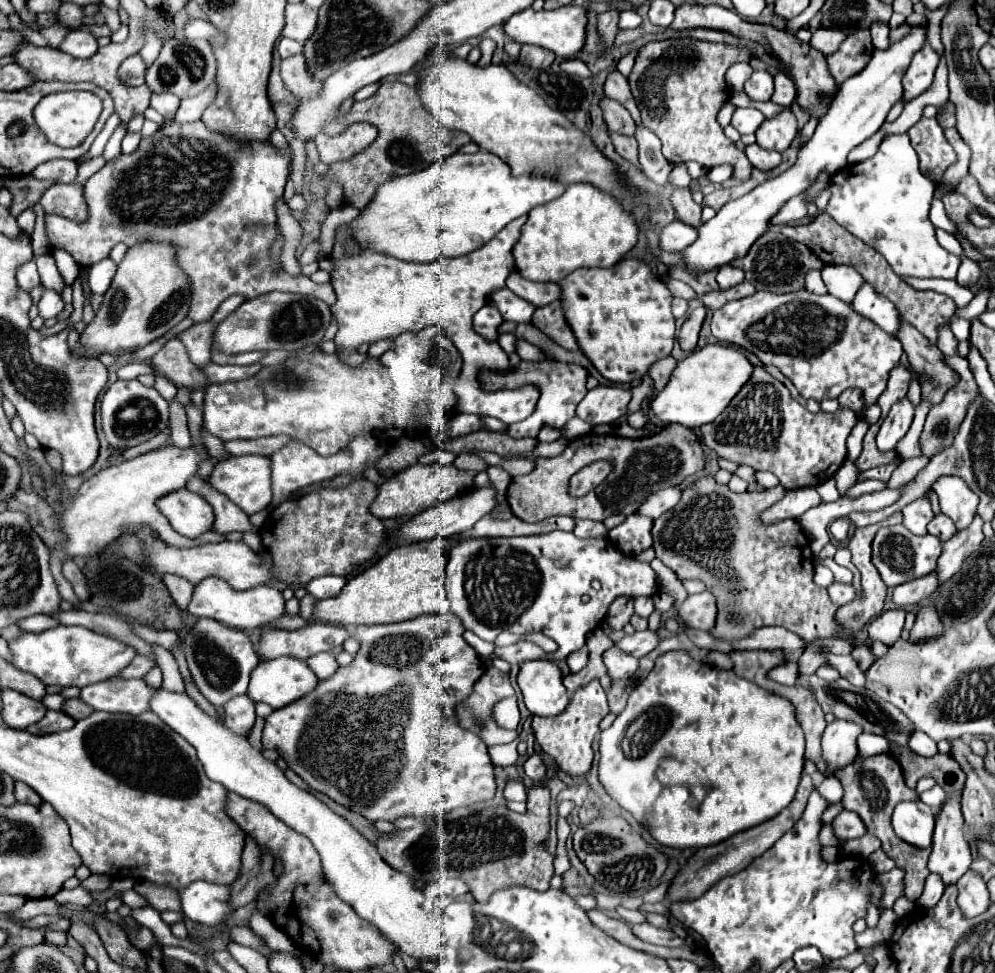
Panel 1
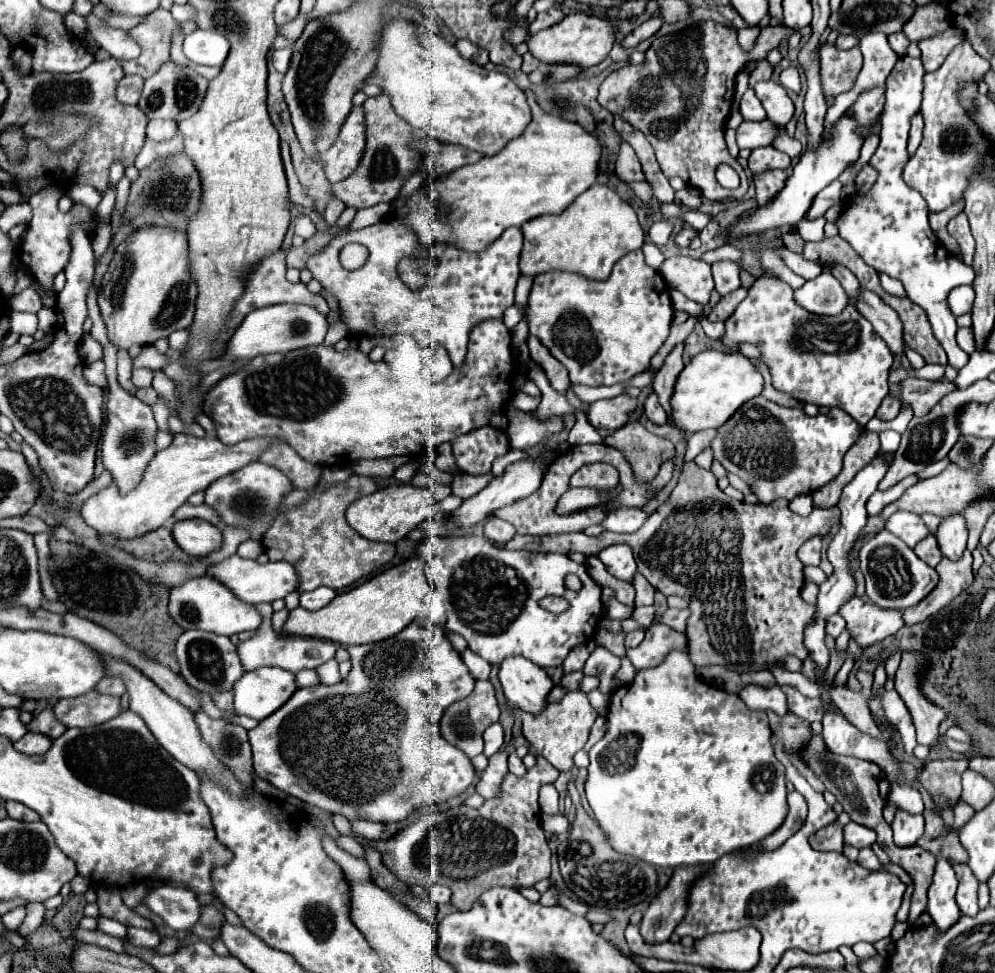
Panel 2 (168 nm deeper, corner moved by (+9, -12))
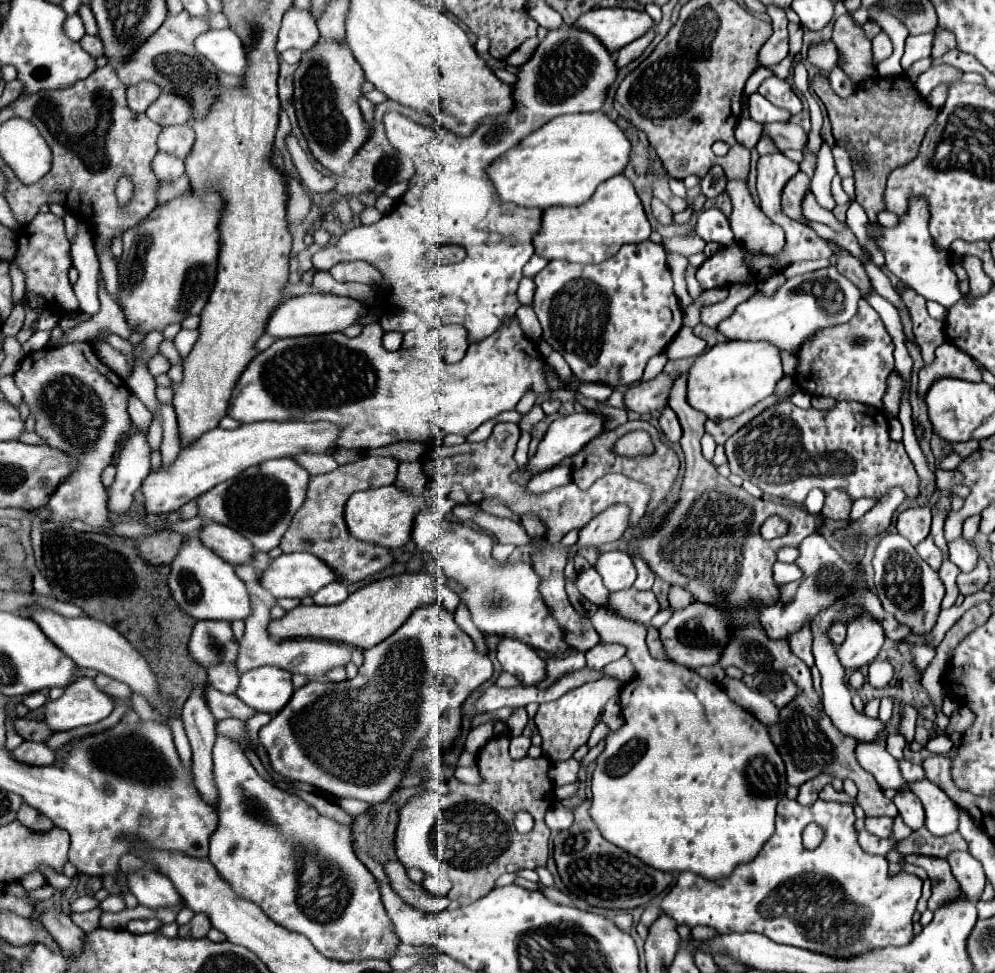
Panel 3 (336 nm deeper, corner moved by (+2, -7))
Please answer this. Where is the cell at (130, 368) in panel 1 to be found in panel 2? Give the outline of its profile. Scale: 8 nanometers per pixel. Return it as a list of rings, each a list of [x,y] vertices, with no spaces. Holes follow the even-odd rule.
[[[146,368],[133,369],[132,371],[132,382],[137,388],[150,387],[153,377],[153,371]]]

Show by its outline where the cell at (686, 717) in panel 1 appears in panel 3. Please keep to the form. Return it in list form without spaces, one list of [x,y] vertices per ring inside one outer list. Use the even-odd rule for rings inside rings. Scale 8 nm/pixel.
[[[606,604],[598,606],[598,611],[592,616],[591,621],[596,632],[598,632],[598,636],[600,636],[600,642],[618,642],[626,648],[626,656],[632,660],[632,664],[636,668],[636,678],[632,682],[624,684],[622,690],[620,690],[620,706],[622,706],[624,724],[616,732],[608,734],[602,754],[596,758],[596,770],[592,774],[590,816],[596,820],[600,834],[608,842],[620,846],[622,850],[630,852],[632,856],[638,856],[640,860],[644,860],[652,868],[660,868],[664,872],[692,870],[696,874],[702,874],[708,880],[718,880],[718,878],[728,876],[734,870],[736,864],[752,860],[760,852],[762,844],[774,834],[776,804],[780,802],[780,798],[784,798],[786,788],[788,788],[784,760],[778,754],[776,744],[772,744],[772,738],[768,736],[768,728],[756,716],[752,716],[748,710],[744,710],[734,700],[730,700],[730,696],[726,694],[726,690],[718,682],[710,682],[710,680],[698,676],[694,670],[684,668],[676,662],[652,658],[648,648],[646,648],[647,629],[640,622],[632,622],[624,616],[616,616],[616,612],[610,612],[606,608]]]

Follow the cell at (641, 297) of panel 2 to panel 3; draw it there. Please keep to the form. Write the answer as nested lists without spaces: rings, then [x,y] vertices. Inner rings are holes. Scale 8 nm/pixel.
[[[650,240],[626,244],[604,264],[572,264],[568,260],[552,260],[540,274],[534,276],[534,284],[536,292],[532,308],[542,324],[542,340],[564,356],[580,382],[598,382],[608,386],[630,386],[640,382],[648,360],[662,354],[682,328],[682,308],[674,294],[666,252]]]

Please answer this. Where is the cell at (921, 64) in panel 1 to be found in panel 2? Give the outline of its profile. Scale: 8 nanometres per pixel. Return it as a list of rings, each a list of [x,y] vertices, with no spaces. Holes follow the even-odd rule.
[[[901,57],[893,67],[887,79],[887,103],[881,115],[881,143],[871,157],[871,165],[879,171],[879,179],[865,197],[855,197],[851,205],[839,215],[837,227],[839,235],[851,243],[851,247],[869,263],[875,271],[887,273],[893,279],[899,279],[907,291],[907,297],[925,309],[931,323],[933,335],[943,345],[949,363],[955,369],[961,369],[969,355],[957,347],[955,333],[957,323],[955,315],[949,309],[947,295],[957,285],[971,285],[975,279],[973,267],[957,261],[949,255],[945,247],[937,247],[937,237],[929,227],[929,209],[925,199],[909,189],[901,181],[901,167],[905,167],[907,157],[907,139],[909,139],[909,119],[921,109],[921,81],[925,69],[921,59]]]

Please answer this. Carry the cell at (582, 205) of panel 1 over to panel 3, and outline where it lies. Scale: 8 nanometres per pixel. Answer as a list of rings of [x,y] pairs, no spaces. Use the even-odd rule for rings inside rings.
[[[618,174],[600,184],[590,200],[580,206],[554,206],[544,210],[540,232],[536,232],[532,244],[536,248],[536,254],[544,256],[546,260],[564,258],[570,262],[600,264],[616,256],[616,252],[624,244],[644,242],[650,238],[650,234],[650,222],[644,214],[642,202],[636,196],[632,182],[626,176]]]

